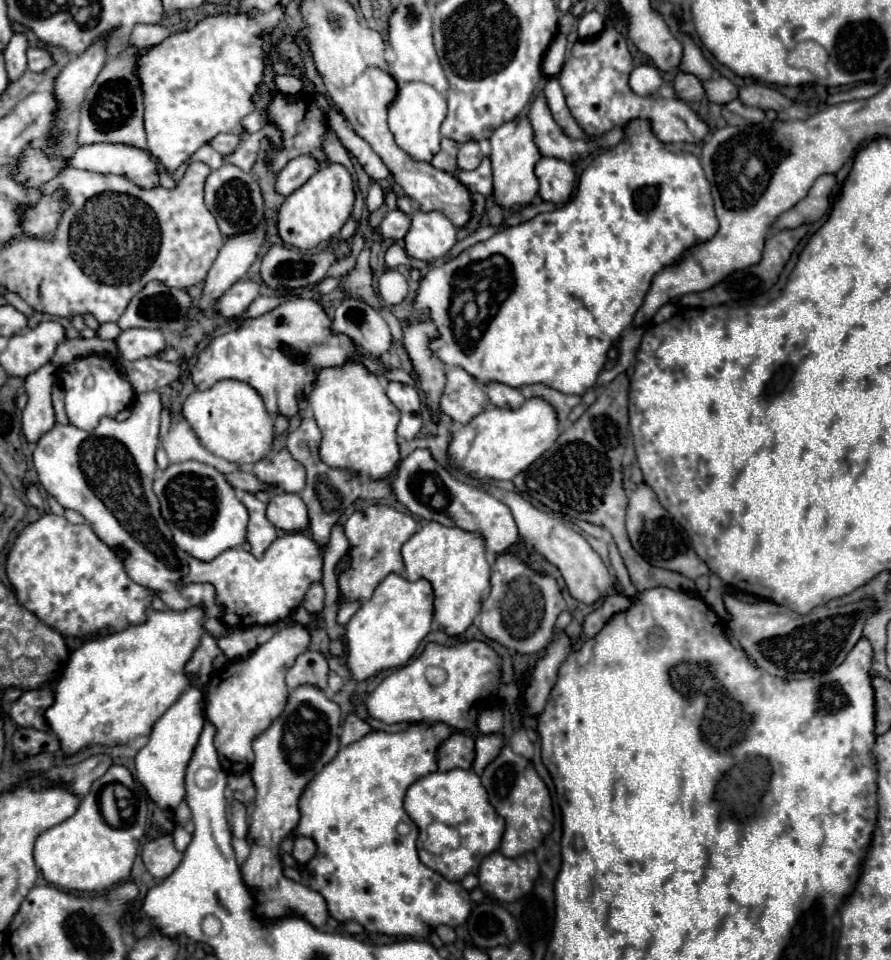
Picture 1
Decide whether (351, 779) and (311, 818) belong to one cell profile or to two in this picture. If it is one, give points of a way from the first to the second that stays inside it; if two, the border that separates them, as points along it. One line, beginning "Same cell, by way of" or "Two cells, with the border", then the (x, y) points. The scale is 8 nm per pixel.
Same cell, by way of (329, 795)

